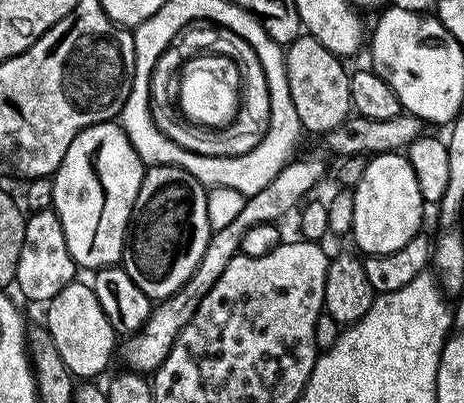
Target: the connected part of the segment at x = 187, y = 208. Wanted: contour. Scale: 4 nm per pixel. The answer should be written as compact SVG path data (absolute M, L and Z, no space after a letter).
M161 164L148 167L144 171L141 190L137 190L131 220L127 223L121 266L127 271L129 278L133 278L133 282L137 282L141 290L145 290L151 301L165 300L177 290L181 290L181 286L185 286L185 282L189 282L189 278L197 270L212 234L209 226L207 194L208 189L183 168L175 168L172 164Z

